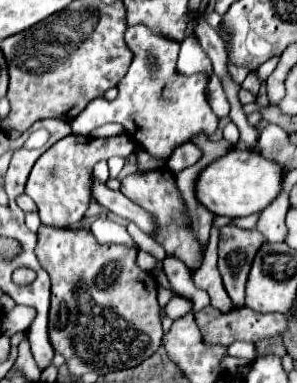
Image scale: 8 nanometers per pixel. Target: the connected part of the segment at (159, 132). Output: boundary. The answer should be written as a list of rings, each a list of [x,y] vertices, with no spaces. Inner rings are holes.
[[[131,26],[125,32],[125,42],[135,54],[135,66],[129,68],[127,76],[117,84],[119,96],[115,100],[105,100],[105,124],[119,122],[125,126],[127,134],[153,158],[167,162],[173,150],[195,136],[213,136],[219,118],[207,102],[207,82],[203,74],[183,76],[177,72],[175,62],[179,54],[179,44],[167,38],[155,36],[145,26]]]

